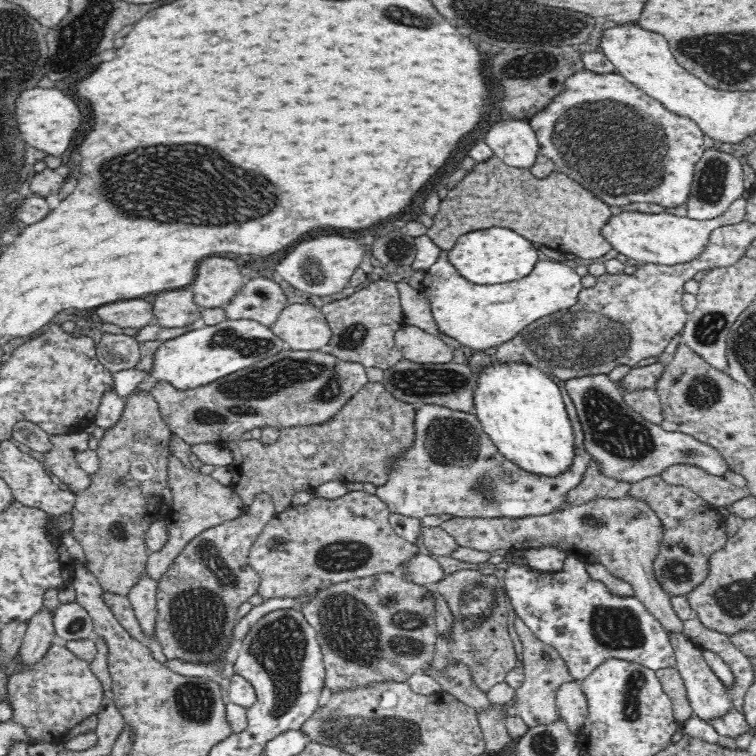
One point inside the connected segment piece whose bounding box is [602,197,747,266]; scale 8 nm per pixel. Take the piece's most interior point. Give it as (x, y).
(666, 239)

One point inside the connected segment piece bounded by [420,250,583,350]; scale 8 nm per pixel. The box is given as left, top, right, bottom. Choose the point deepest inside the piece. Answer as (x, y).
(479, 316)

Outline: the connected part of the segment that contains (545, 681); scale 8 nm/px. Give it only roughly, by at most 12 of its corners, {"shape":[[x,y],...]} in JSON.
{"shape":[[513,620],[524,681],[506,710],[528,728],[560,721],[559,686],[577,680],[560,653]]}

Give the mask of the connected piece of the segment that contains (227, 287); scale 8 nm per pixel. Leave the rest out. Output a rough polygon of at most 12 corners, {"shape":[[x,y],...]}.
{"shape":[[230,258],[200,262],[188,286],[202,309],[223,307],[245,285]]}

